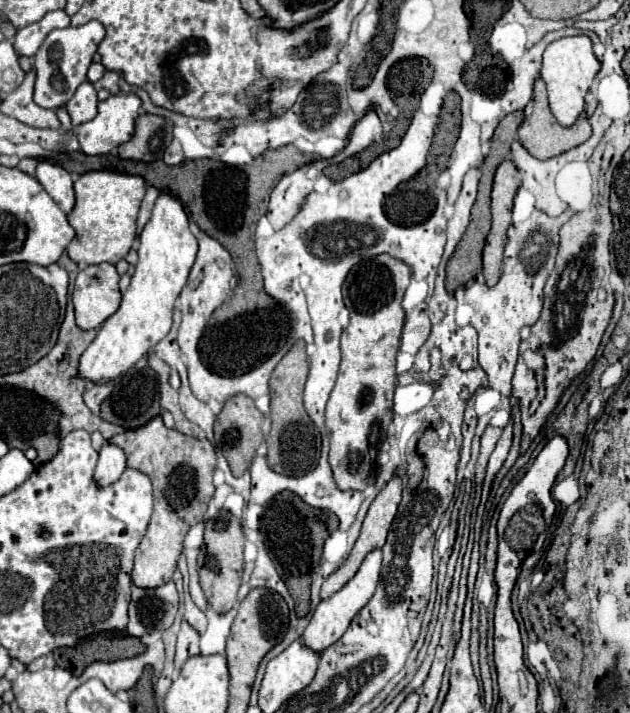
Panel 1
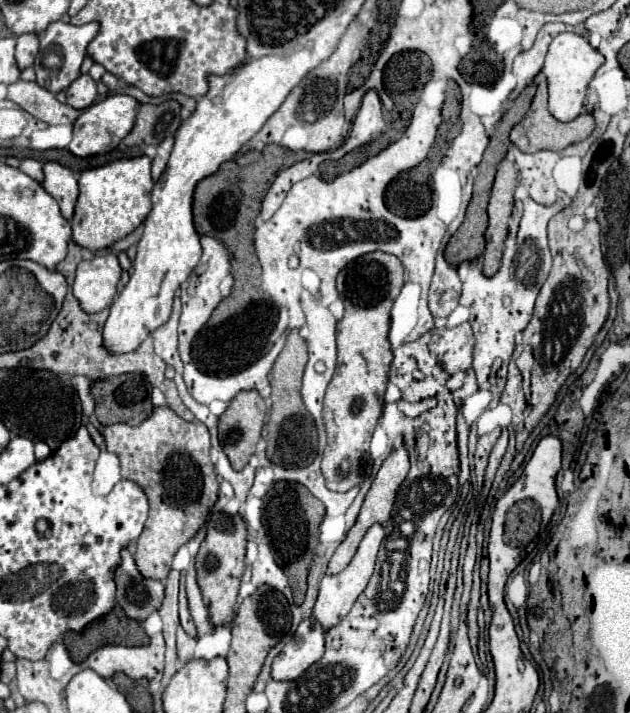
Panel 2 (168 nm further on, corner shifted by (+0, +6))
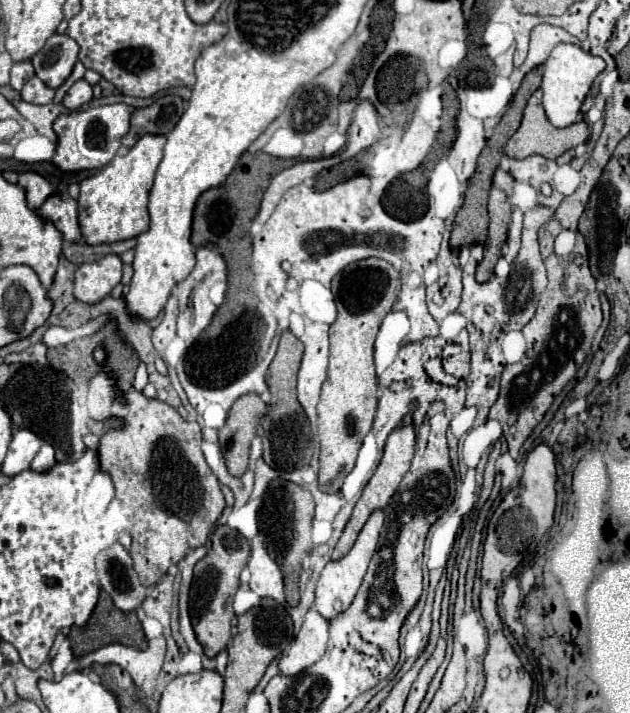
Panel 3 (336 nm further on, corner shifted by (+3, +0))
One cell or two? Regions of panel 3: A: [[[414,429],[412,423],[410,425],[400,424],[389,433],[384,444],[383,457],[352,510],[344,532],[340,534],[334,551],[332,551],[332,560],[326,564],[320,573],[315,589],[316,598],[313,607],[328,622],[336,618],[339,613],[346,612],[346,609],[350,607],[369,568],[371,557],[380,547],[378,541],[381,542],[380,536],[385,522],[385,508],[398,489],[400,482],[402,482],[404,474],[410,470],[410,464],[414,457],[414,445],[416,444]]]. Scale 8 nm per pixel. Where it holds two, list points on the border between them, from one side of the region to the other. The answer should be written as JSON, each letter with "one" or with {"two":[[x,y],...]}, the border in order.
{"A":{"two":[[384,510],[376,508],[361,527],[349,549],[340,558],[332,560]]}}

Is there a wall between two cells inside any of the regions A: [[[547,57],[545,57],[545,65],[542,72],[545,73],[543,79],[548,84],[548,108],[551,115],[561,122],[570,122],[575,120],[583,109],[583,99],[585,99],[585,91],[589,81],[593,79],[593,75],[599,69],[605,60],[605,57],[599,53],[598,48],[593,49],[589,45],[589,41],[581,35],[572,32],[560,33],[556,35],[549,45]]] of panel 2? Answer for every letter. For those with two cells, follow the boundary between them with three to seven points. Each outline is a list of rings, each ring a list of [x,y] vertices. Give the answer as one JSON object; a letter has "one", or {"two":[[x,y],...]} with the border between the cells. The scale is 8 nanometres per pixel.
{"A":"one"}

